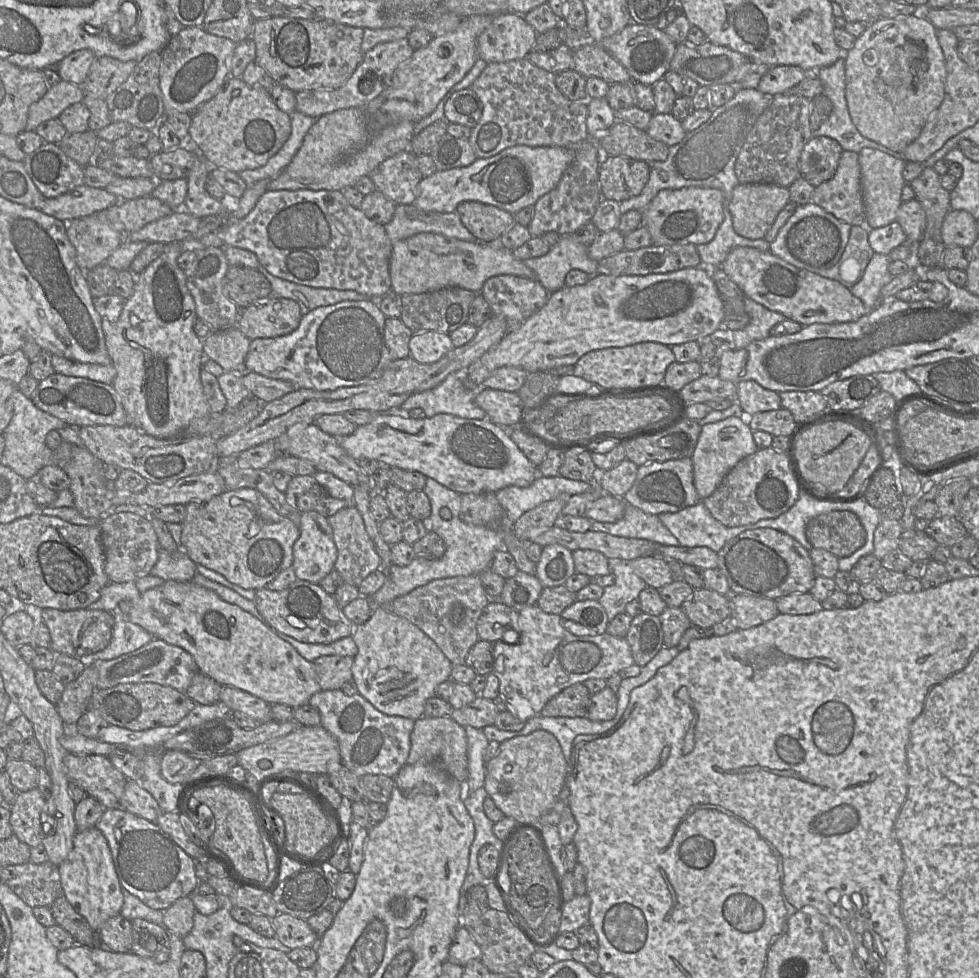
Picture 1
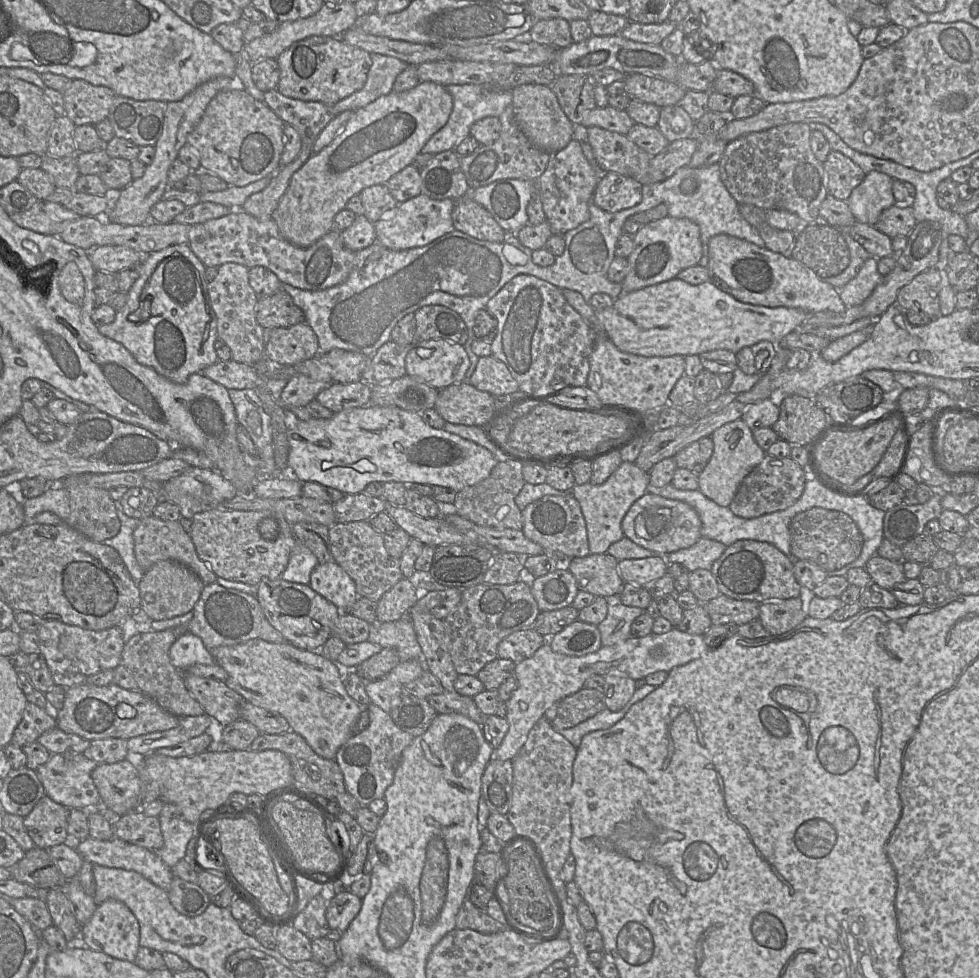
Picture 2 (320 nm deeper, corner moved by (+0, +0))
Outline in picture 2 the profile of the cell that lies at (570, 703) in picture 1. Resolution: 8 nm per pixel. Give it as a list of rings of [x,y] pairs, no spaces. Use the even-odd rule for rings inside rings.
[[[583,687],[560,701],[552,725],[557,732],[569,729],[594,717],[605,708],[605,697],[601,690]]]

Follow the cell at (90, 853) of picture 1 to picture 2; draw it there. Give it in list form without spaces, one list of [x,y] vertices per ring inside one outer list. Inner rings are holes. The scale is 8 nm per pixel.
[[[108,899],[97,906],[93,916],[81,926],[87,946],[113,958],[134,962],[140,947],[140,926],[131,910],[121,901]]]

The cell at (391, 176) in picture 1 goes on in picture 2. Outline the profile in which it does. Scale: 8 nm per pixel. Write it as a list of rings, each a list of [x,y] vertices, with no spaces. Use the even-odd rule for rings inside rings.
[[[385,184],[367,187],[359,194],[364,207],[363,215],[372,223],[388,216],[399,205]]]

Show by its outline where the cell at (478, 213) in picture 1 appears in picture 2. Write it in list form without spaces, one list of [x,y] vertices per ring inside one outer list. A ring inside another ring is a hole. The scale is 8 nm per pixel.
[[[469,194],[454,199],[452,222],[456,230],[476,239],[503,242],[506,231],[491,213]]]

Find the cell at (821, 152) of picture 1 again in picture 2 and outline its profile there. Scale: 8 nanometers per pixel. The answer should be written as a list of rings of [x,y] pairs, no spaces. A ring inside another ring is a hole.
[[[831,150],[822,163],[828,193],[846,201],[852,190],[865,178],[866,173],[850,158],[839,151]]]

